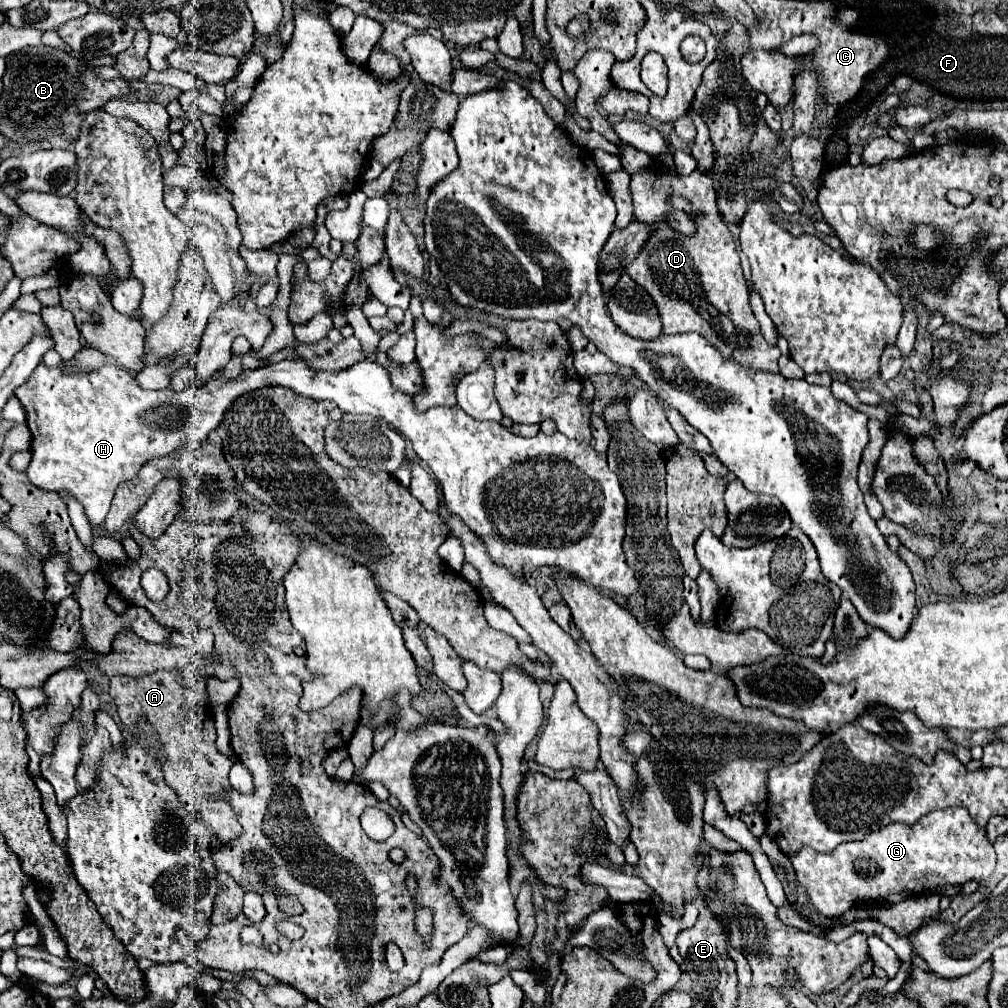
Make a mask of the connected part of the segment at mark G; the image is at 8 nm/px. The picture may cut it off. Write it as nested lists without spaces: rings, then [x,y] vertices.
[[[955,806],[955,808],[933,810],[913,826],[907,826],[903,822],[889,824],[869,834],[865,840],[839,844],[831,854],[819,854],[817,850],[803,846],[803,850],[799,850],[795,858],[791,858],[791,864],[795,868],[795,878],[807,890],[811,904],[823,916],[831,918],[857,906],[897,904],[905,898],[927,894],[941,884],[965,884],[969,880],[985,882],[989,874],[995,870],[995,850],[989,838],[985,836],[985,828],[971,818],[969,810],[963,806]]]

